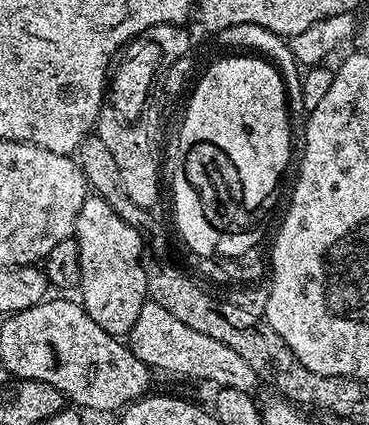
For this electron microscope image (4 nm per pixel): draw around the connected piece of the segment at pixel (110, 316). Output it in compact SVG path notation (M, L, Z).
M88 195L75 224L75 241L79 245L79 275L83 297L81 304L85 312L93 317L98 327L112 337L123 339L137 323L142 305L149 298L145 271L143 270L143 241L129 223L125 223L105 203L105 199Z

